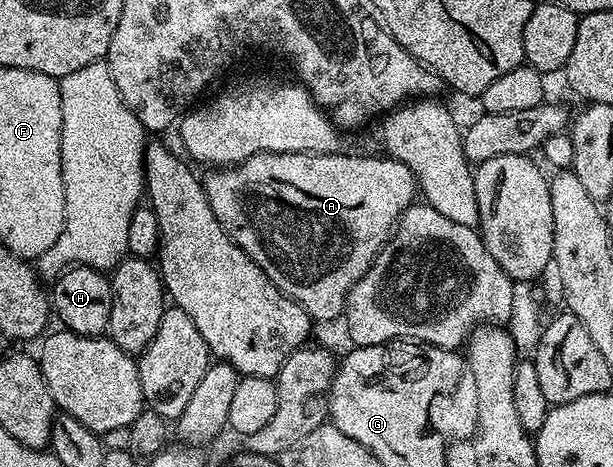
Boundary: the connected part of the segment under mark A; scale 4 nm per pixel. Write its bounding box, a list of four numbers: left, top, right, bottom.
[202,152,418,323]

